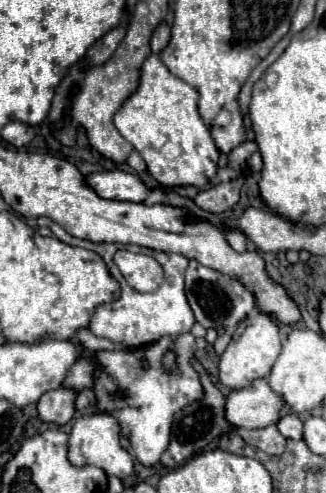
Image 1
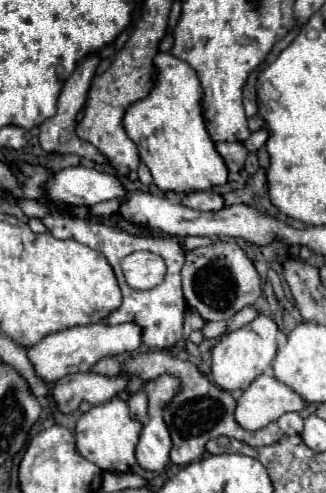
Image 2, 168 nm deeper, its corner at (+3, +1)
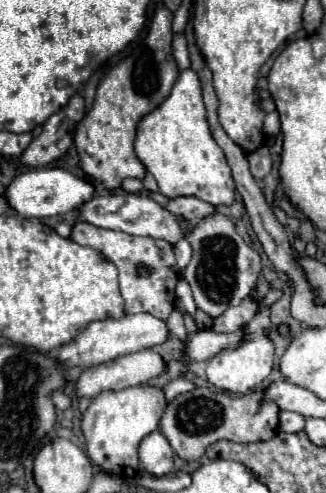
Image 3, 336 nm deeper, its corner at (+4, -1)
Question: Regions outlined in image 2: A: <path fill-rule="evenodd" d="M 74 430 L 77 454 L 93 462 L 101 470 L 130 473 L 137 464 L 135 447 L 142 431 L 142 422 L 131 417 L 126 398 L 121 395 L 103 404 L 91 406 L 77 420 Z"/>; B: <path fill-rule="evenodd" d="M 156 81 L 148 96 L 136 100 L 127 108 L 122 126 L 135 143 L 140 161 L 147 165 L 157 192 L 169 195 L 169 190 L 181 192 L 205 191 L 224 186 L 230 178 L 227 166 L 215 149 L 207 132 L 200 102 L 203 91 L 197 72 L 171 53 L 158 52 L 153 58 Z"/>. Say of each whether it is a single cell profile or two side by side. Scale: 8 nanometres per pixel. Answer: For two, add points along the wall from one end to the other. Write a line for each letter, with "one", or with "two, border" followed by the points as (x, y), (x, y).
A: one
B: one

